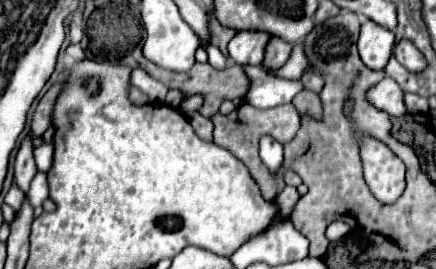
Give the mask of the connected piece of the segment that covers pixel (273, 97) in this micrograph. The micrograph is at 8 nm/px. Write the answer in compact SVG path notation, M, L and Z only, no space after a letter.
M262 67L250 71L250 77L254 79L254 83L246 95L248 97L246 101L256 109L272 109L272 107L290 103L292 97L302 89L300 81L266 75Z

